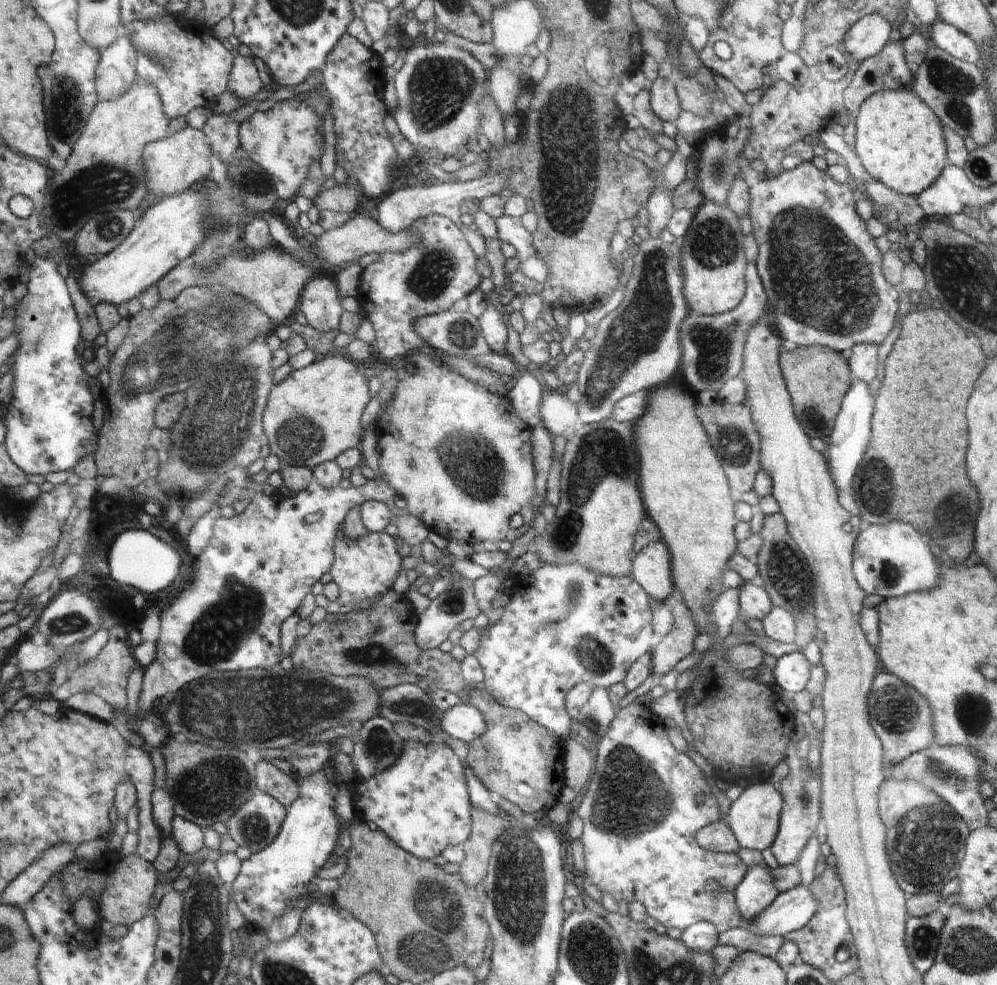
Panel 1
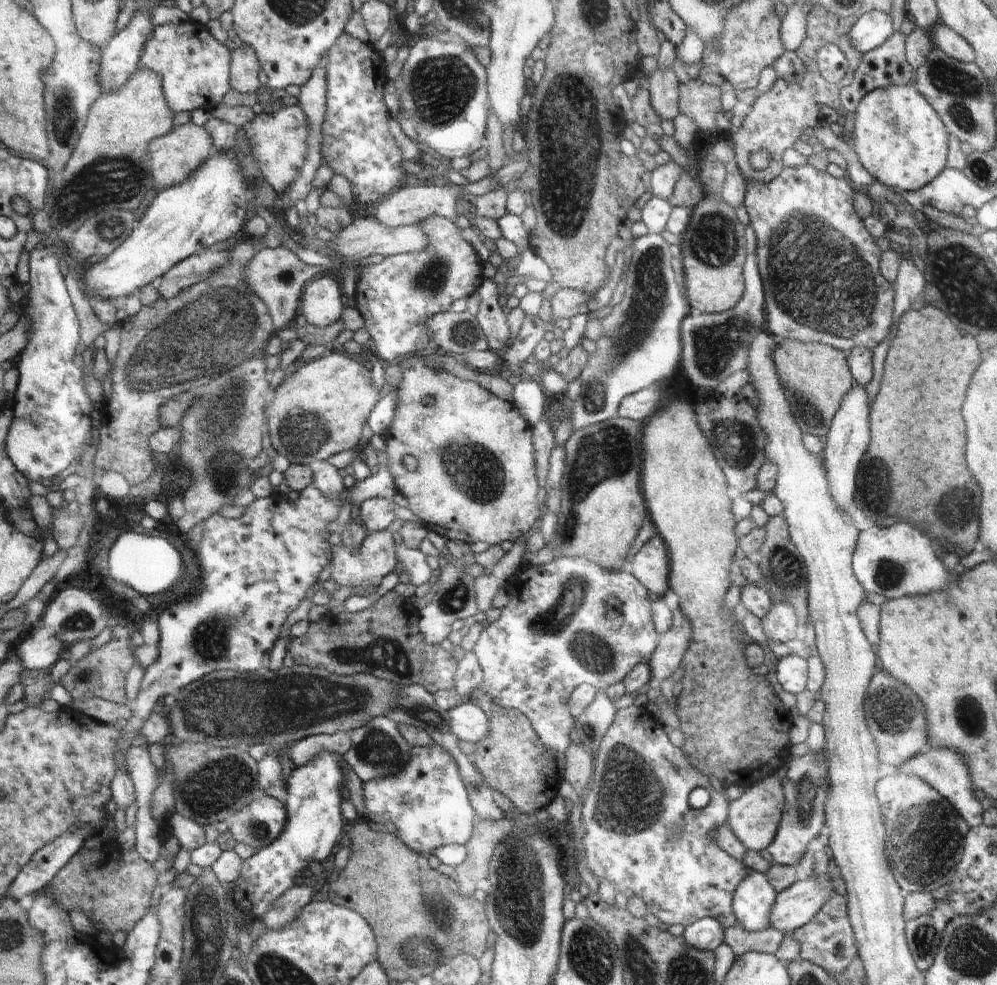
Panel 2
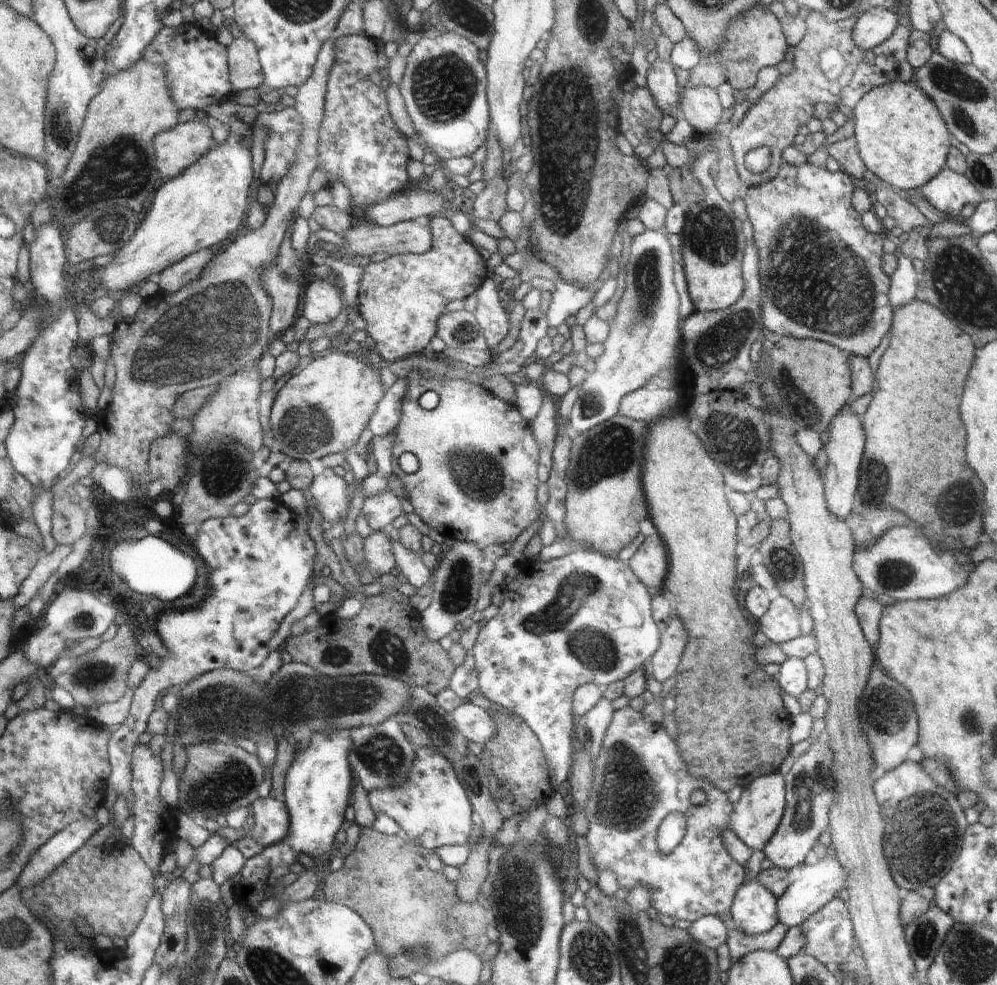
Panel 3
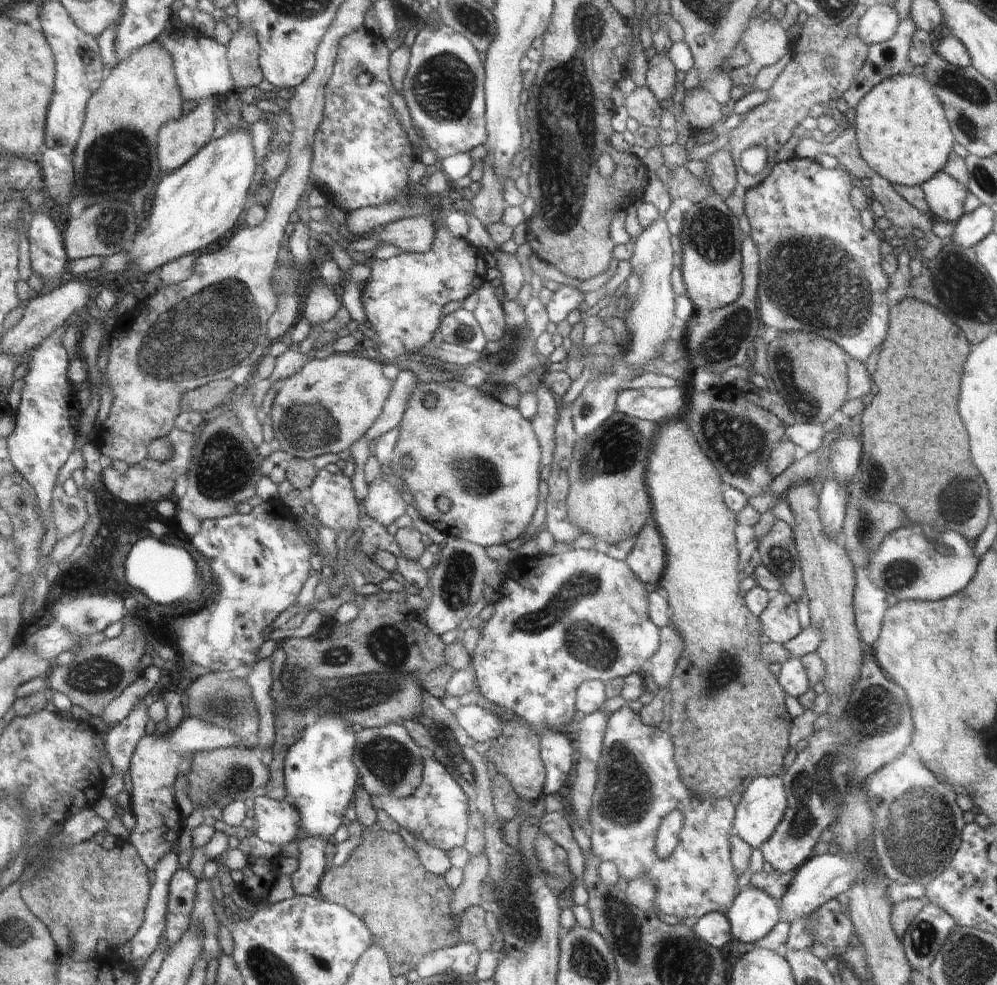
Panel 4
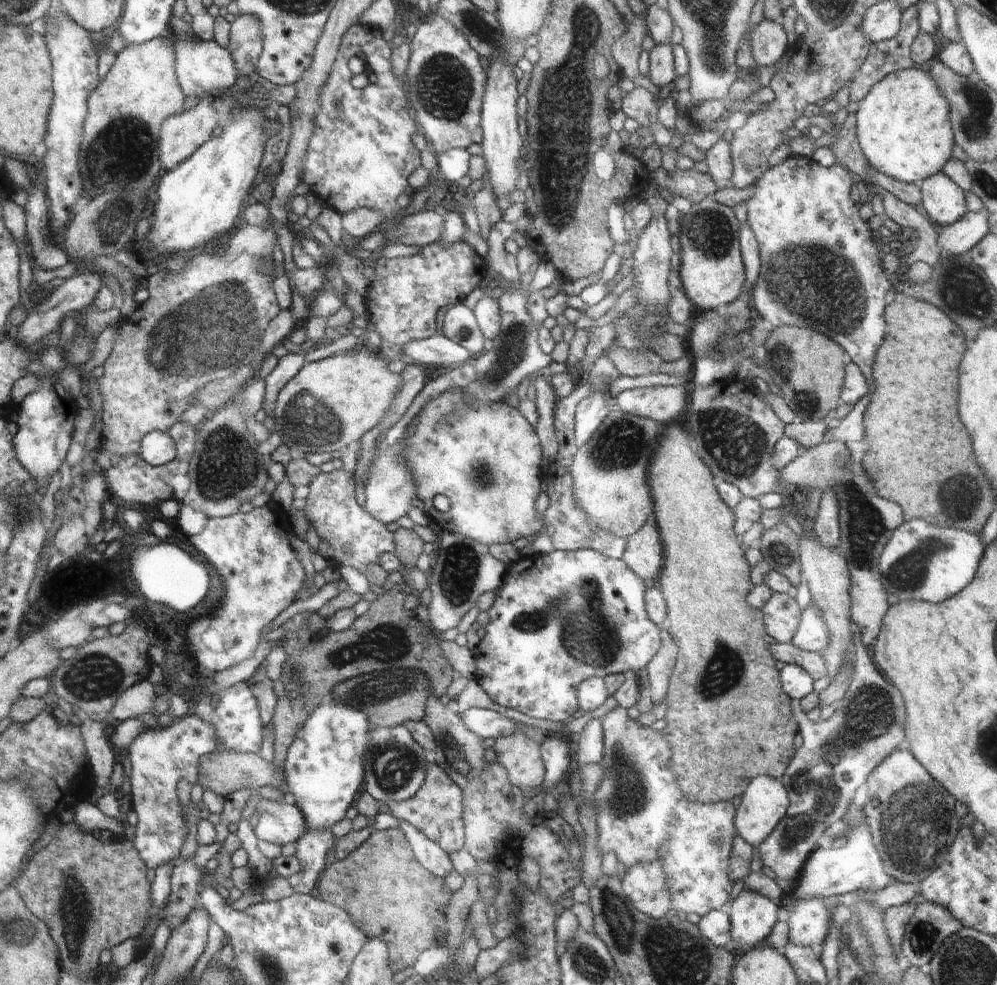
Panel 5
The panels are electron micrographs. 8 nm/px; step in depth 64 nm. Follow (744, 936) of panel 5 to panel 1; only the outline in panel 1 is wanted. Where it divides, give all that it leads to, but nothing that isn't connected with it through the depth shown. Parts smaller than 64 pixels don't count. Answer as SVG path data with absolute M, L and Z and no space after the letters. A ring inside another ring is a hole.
M768 864L755 865L738 884L735 902L744 923L754 922L776 902L778 888L772 870Z

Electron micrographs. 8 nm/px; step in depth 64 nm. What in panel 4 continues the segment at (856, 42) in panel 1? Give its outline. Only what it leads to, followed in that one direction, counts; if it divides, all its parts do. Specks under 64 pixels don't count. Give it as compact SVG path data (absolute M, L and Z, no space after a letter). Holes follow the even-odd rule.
M876 4L860 18L857 32L865 44L880 44L897 34L900 18L897 9L890 5Z

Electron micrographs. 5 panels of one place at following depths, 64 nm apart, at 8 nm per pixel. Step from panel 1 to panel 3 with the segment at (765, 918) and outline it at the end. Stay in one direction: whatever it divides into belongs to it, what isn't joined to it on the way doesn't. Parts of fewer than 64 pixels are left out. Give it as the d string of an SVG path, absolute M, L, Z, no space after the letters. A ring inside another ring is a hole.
M828 855L822 859L815 858L807 864L798 864L787 873L789 886L779 899L779 920L778 923L786 927L799 926L805 923L811 915L815 915L819 910L836 898L840 889L846 888L847 874L845 868L834 858Z

